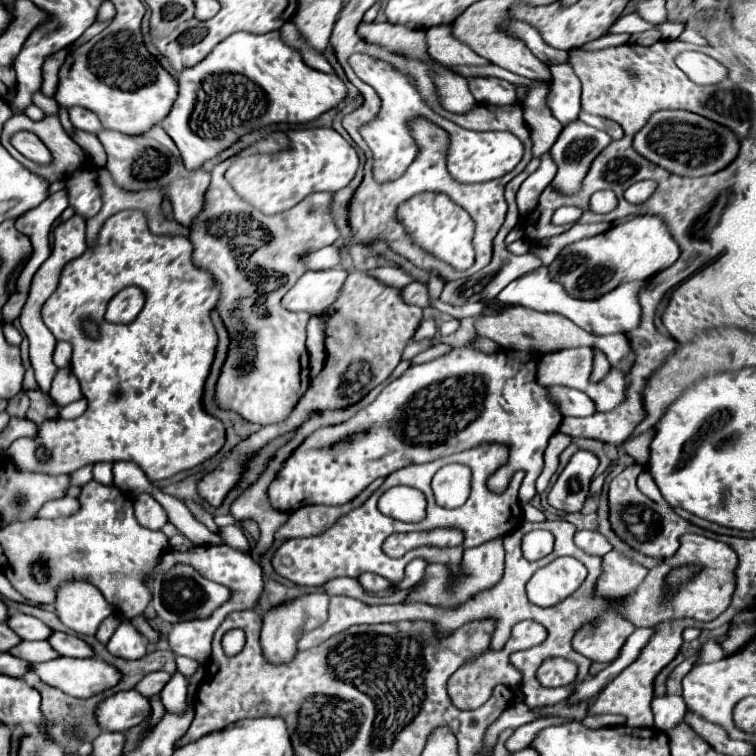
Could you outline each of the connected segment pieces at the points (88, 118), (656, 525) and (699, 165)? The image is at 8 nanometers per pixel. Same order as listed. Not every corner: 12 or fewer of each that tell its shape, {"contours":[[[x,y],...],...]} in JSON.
{"contours":[[[69,107],[73,127],[97,133],[99,117],[83,107]],[[641,465],[609,483],[609,519],[637,551],[663,559],[705,531],[637,489]],[[685,109],[653,113],[633,149],[701,177],[739,151],[729,127]]]}

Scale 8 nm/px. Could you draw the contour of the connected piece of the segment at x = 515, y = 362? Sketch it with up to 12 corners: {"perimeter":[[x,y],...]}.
{"perimeter":[[461,347],[311,433],[267,487],[283,513],[485,441],[535,495],[561,423],[537,357]]}

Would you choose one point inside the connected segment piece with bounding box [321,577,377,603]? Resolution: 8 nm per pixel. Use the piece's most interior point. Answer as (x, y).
(345, 586)

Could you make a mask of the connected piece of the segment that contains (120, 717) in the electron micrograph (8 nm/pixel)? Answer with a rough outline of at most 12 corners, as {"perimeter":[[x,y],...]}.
{"perimeter":[[119,691],[95,709],[103,731],[127,731],[151,711],[137,691]]}

